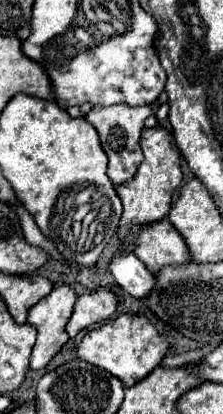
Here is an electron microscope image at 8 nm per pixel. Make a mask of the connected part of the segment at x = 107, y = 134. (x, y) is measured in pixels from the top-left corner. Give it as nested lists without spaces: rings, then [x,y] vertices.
[[[114,104],[114,106],[94,106],[92,112],[86,116],[86,120],[98,130],[102,148],[108,156],[108,176],[114,182],[114,186],[120,186],[128,182],[136,168],[142,162],[142,148],[140,148],[140,134],[144,128],[144,120],[150,116],[150,106],[126,106],[126,104]]]

